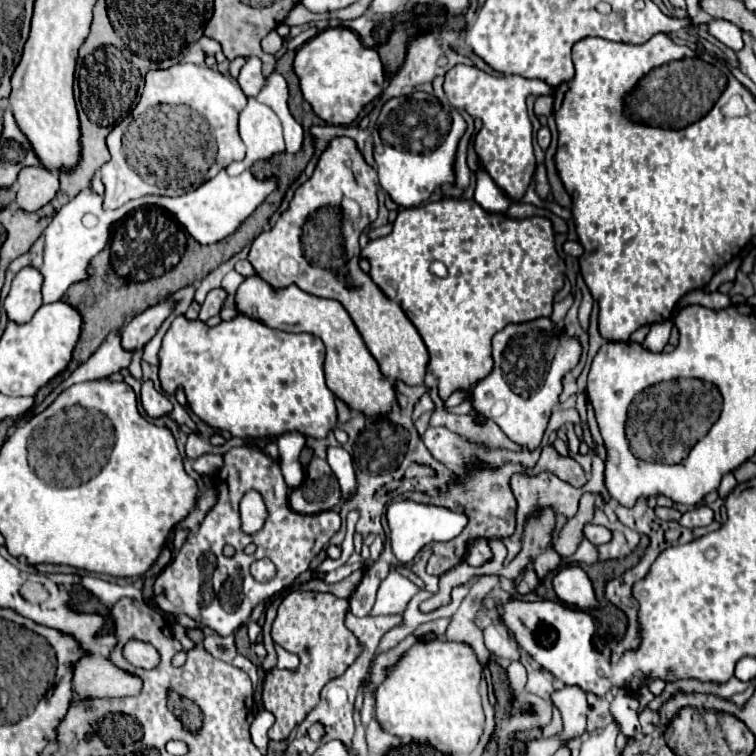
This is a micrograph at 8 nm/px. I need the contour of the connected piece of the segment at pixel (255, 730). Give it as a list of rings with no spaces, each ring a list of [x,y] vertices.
[[[263,709],[257,712],[255,720],[250,726],[252,742],[257,748],[260,748],[260,752],[262,752],[262,754],[267,753],[269,742],[267,733],[274,722],[274,716],[267,710]]]

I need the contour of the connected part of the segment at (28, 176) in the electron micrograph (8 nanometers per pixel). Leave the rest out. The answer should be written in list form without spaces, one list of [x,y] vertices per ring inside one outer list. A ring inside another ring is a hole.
[[[42,166],[22,168],[18,174],[16,202],[26,212],[36,212],[46,206],[58,192],[58,174]]]

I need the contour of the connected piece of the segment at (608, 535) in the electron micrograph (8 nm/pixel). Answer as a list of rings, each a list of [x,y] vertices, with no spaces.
[[[586,524],[584,526],[584,538],[588,538],[592,544],[600,546],[612,540],[612,532],[604,526],[596,526],[596,524]]]

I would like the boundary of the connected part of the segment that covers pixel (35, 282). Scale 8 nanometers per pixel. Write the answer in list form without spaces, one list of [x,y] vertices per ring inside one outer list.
[[[26,266],[22,268],[12,282],[10,294],[4,300],[4,310],[8,314],[8,320],[16,324],[26,324],[36,314],[36,310],[42,306],[42,274]]]

